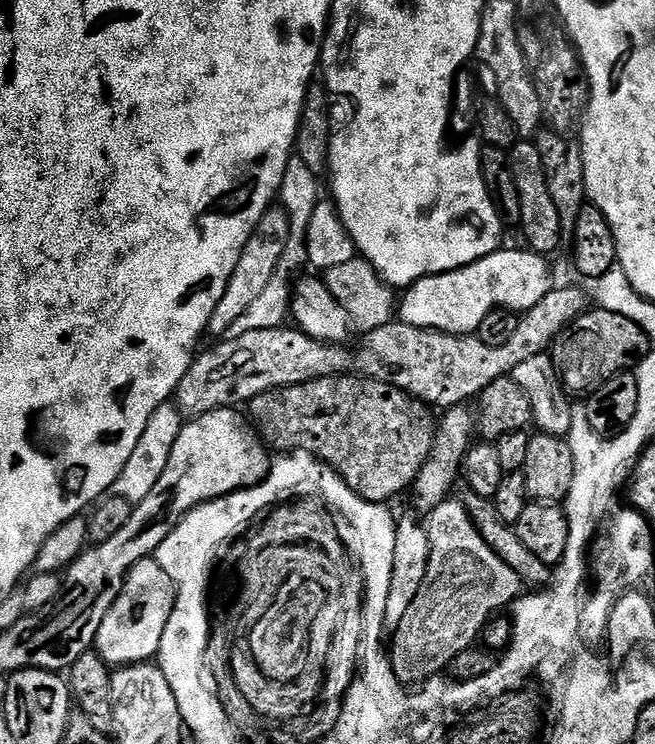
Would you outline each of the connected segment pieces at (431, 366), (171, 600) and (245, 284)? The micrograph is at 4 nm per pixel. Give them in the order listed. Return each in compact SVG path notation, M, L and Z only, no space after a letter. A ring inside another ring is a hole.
M553 287L546 298L538 302L538 306L520 316L518 330L514 330L512 337L502 346L486 346L486 342L482 342L476 334L455 336L403 322L378 326L378 330L367 333L361 339L364 341L353 352L347 352L348 348L339 344L315 340L296 326L250 330L250 334L242 334L242 338L221 339L209 352L201 351L176 388L174 403L185 417L191 418L210 414L210 410L247 405L258 398L258 394L279 388L355 374L383 384L393 384L414 400L436 410L447 410L467 405L473 398L479 397L490 382L511 376L514 366L545 355L557 336L578 319L585 308L582 289Z
M154 558L137 562L128 571L121 592L102 618L97 631L95 651L109 666L143 664L157 655L163 630L176 602L176 586L170 574Z
M273 206L266 214L262 214L262 222L254 226L254 234L250 242L242 250L242 258L238 258L238 266L234 266L234 274L230 274L230 282L226 286L226 294L222 294L222 302L214 306L214 314L210 314L208 332L223 338L226 330L234 326L234 321L242 315L254 301L270 286L270 278L276 276L276 268L288 249L288 238L290 236L290 222L284 213L283 207Z

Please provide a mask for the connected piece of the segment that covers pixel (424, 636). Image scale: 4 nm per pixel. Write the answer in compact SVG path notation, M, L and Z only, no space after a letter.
M446 499L442 506L438 506L438 510L427 513L426 527L430 542L428 573L418 594L414 594L414 602L410 602L407 607L402 622L398 622L398 626L391 633L392 675L401 685L419 685L432 677L439 677L455 655L477 643L484 624L492 619L494 614L507 609L522 592L518 574L514 574L514 570L510 570L510 566L506 566L506 562L502 562L502 558L498 558L498 554L494 554L490 546L486 546L482 534L478 534L470 514L459 499Z

